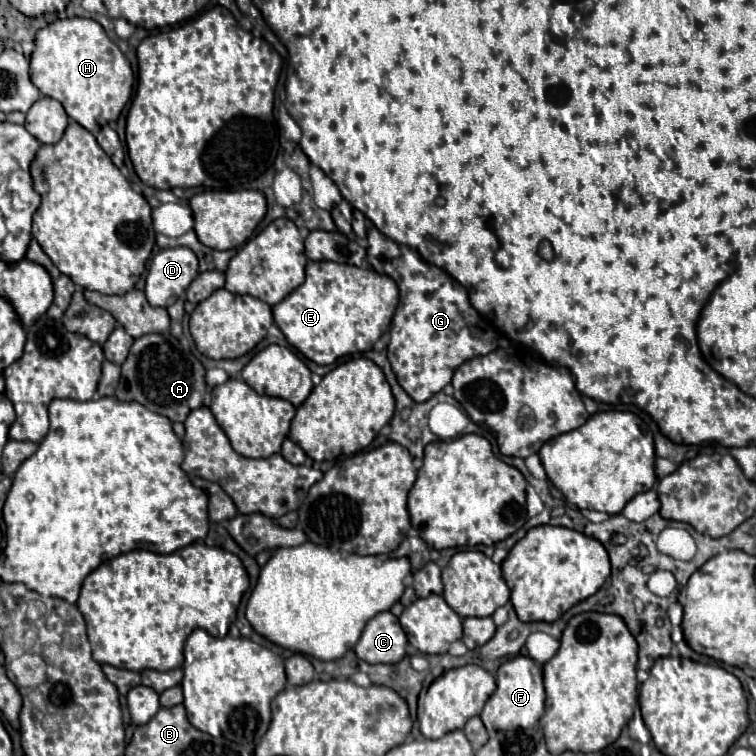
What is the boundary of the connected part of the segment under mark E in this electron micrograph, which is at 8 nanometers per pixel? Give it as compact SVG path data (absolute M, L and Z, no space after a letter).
M310 261L306 265L304 283L298 289L294 289L290 297L284 297L278 305L274 305L272 313L274 313L276 325L286 335L288 343L294 349L298 349L306 359L318 365L332 365L344 355L370 351L374 343L380 339L380 335L388 331L396 307L398 307L398 287L392 277L380 275L372 269L360 269L354 265L346 265L346 263Z

